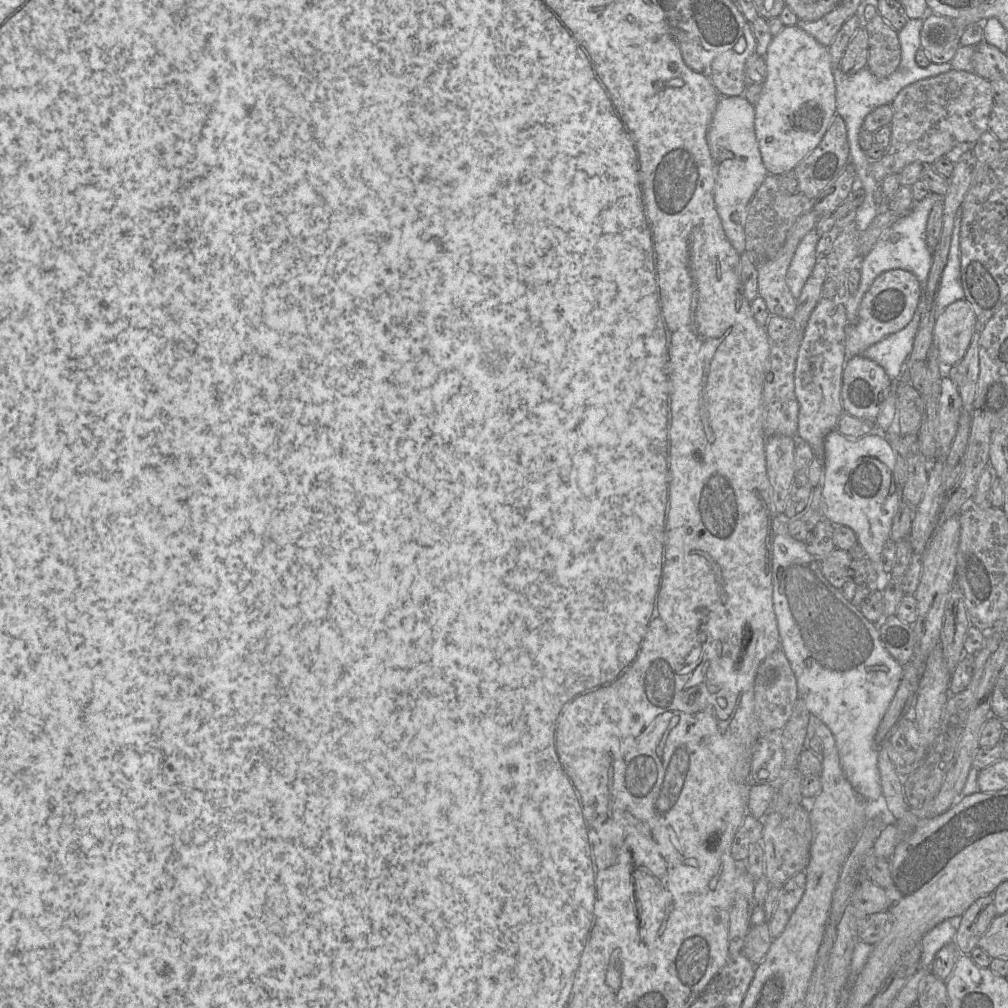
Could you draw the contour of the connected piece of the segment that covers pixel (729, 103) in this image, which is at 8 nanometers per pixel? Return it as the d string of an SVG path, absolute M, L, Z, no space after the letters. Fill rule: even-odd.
M722 96L707 131L707 142L715 166L715 208L727 239L739 255L746 251L744 226L748 204L768 175L756 139L754 120L754 106L746 98ZM733 212L740 215L740 223L730 219Z

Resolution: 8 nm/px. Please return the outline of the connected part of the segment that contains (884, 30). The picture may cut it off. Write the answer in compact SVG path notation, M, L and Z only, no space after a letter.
M878 13L868 23L863 23L869 37L867 67L878 78L896 71L901 60L898 32Z

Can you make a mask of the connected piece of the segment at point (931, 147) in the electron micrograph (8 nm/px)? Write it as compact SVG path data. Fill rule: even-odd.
M952 68L906 86L891 103L891 142L883 157L870 163L872 176L880 184L886 177L899 174L911 163L933 164L961 143L974 144L989 130L994 105L991 81L973 71Z

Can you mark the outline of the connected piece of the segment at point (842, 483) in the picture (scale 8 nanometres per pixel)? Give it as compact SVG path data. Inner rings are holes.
M834 429L825 437L821 485L825 501L824 519L850 527L866 551L867 558L876 565L886 542L890 540L893 517L903 498L903 486L895 478L895 464L893 448L878 435L869 433L850 441Z

